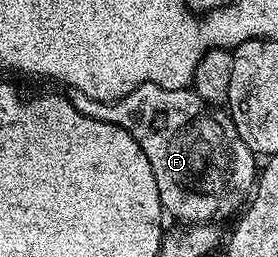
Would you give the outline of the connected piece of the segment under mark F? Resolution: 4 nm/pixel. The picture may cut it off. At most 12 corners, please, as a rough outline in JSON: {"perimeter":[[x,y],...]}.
{"perimeter":[[155,83],[73,106],[143,147],[162,210],[213,223],[259,161],[224,108]]}

